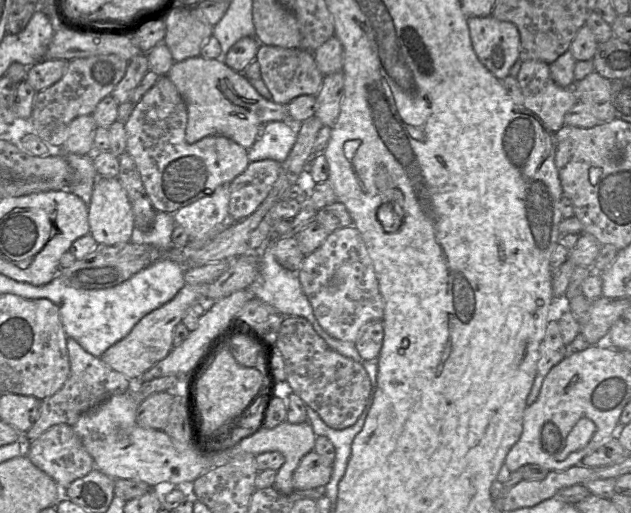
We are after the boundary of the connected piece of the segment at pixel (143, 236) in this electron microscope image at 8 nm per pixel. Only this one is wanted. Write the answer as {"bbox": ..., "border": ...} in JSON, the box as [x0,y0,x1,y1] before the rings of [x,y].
{"bbox":[131,212,175,249],"border":[[[157,212],[150,230],[134,227],[131,242],[149,244],[159,249],[172,248],[171,235],[175,227],[173,214]]]}

